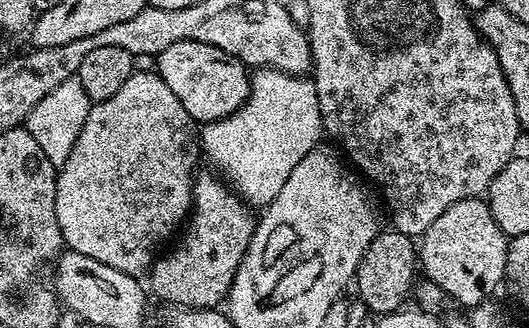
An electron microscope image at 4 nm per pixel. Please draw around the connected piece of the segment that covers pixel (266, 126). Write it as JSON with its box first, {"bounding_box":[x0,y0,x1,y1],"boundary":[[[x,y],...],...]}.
{"bounding_box":[199,68,323,209],"boundary":[[[258,68],[249,78],[249,96],[239,110],[222,120],[210,120],[199,132],[199,148],[214,164],[212,167],[227,181],[230,188],[254,209],[264,209],[279,194],[283,182],[287,182],[291,170],[299,166],[299,158],[318,147],[323,140],[319,98],[315,94],[312,79],[292,76],[277,68]]]}

